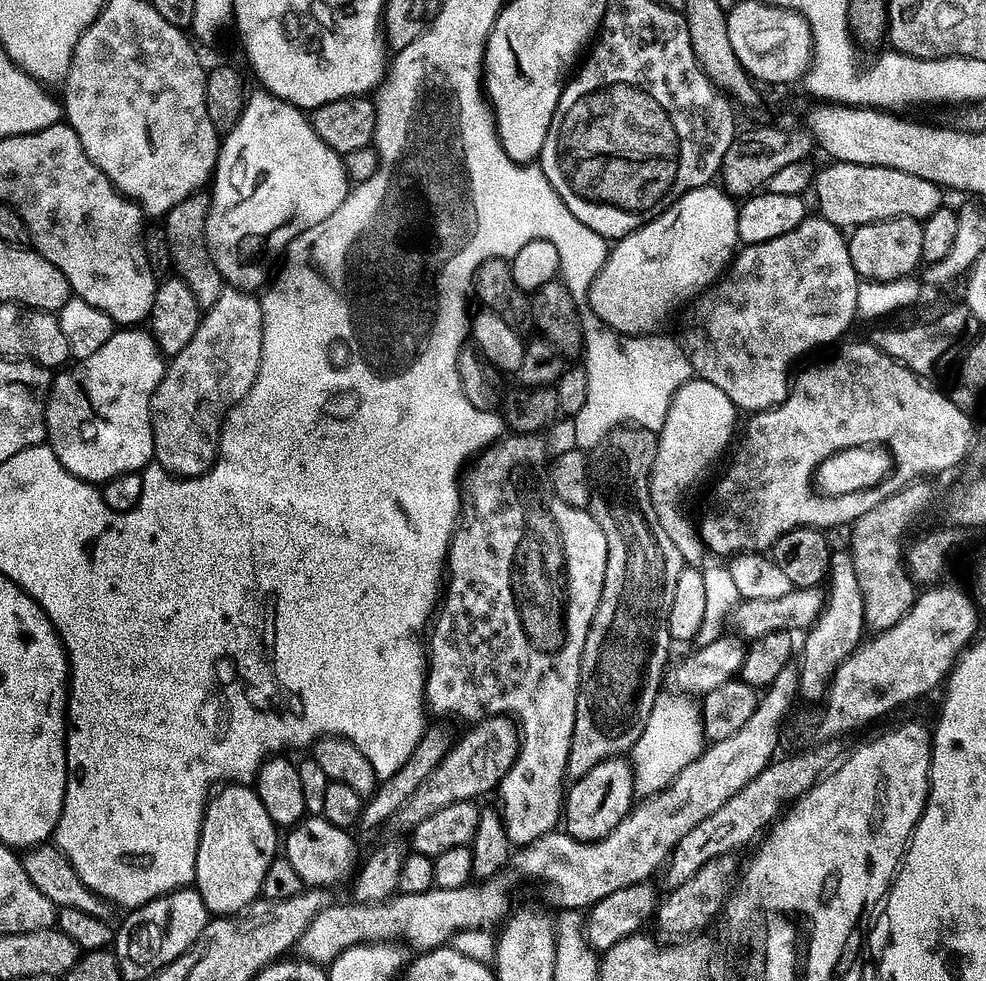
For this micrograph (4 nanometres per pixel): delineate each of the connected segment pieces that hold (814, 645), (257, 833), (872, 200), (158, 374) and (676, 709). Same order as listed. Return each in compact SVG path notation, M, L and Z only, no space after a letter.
M852 566L837 567L830 577L832 589L827 589L824 611L811 628L807 629L804 640L804 653L798 656L800 669L799 699L816 700L825 695L826 689L836 671L846 663L848 657L860 647L856 632L865 635L864 594L862 582L856 569Z
M243 784L221 787L209 799L204 812L194 885L210 914L217 917L239 915L261 899L263 883L272 863L278 859L279 848L281 851L281 833L270 814L266 814L266 806L262 806L262 798L255 787Z
M829 163L829 168L820 168L815 173L814 193L816 204L820 207L819 219L833 224L841 230L855 230L867 224L877 224L887 220L918 220L926 221L942 207L942 189L936 184L923 181L922 178L906 174L897 168L871 168L861 164Z
M117 331L110 342L106 342L106 346L94 354L94 358L83 361L79 367L72 376L69 388L50 404L48 440L55 457L70 474L93 486L103 486L127 472L147 469L156 456L158 428L154 420L154 396L166 382L166 357L151 331Z
M662 694L657 698L648 720L646 718L644 732L630 756L635 795L644 800L665 791L706 749L699 705L695 705L687 695L676 694Z

